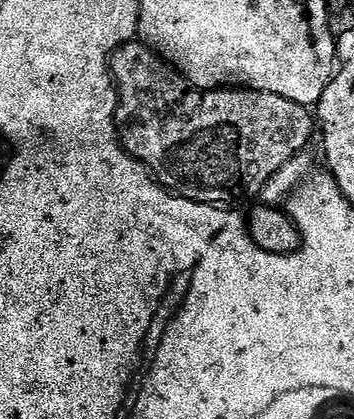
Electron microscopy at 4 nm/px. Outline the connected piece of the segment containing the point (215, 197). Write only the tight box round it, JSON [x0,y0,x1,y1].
[111,42,315,206]

